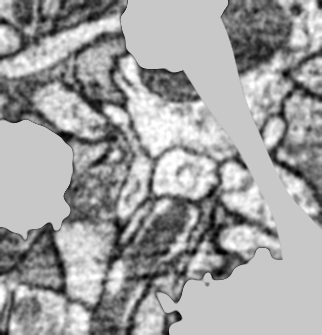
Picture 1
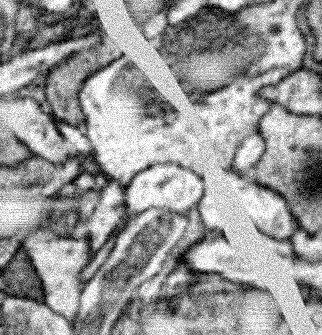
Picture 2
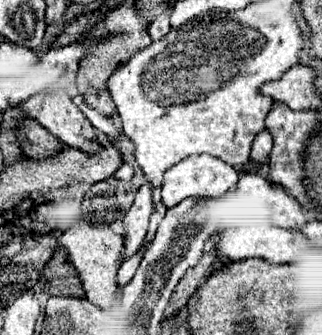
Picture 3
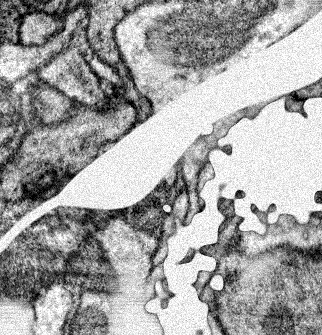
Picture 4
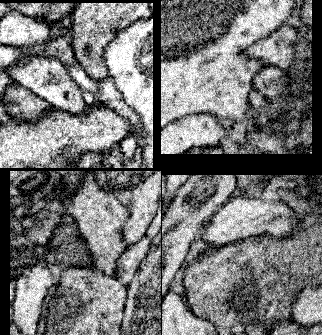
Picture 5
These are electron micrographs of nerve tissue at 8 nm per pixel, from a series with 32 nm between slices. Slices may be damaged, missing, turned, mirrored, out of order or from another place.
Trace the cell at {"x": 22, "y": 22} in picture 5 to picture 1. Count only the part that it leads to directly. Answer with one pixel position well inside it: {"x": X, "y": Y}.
{"x": 4, "y": 41}

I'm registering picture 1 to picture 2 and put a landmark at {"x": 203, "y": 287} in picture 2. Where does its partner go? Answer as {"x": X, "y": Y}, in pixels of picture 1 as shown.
{"x": 226, "y": 269}

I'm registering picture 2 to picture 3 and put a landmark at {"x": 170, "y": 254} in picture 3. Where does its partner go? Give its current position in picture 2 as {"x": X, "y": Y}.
{"x": 129, "y": 263}

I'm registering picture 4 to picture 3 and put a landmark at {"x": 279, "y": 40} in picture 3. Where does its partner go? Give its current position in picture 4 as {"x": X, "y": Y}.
{"x": 291, "y": 0}

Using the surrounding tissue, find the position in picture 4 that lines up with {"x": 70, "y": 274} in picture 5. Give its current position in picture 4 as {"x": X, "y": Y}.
{"x": 92, "y": 296}

